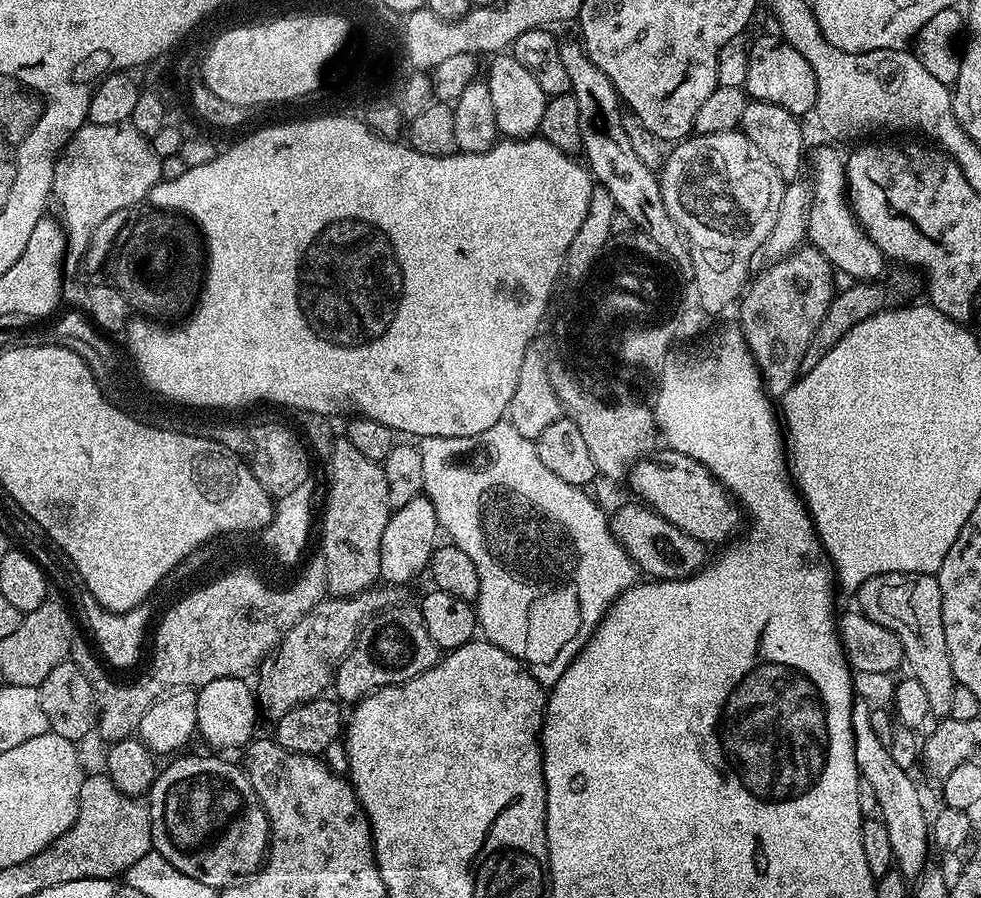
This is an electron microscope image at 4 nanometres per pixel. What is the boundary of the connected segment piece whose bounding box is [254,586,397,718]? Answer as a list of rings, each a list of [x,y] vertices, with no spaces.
[[[392,586],[373,587],[356,596],[325,598],[284,635],[278,647],[258,669],[260,681],[254,684],[259,707],[271,718],[286,714],[294,706],[319,700],[333,687],[336,665],[352,649],[356,633],[373,614],[397,603],[397,589]]]

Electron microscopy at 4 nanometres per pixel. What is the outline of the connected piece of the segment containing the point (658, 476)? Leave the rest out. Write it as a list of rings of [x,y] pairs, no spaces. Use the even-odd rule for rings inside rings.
[[[653,451],[637,460],[628,470],[626,484],[641,496],[637,497],[647,507],[666,518],[666,522],[678,526],[678,530],[690,534],[705,546],[723,545],[739,526],[740,516],[742,524],[741,509],[734,503],[728,489],[716,481],[714,474],[710,474],[702,462],[694,462],[694,458],[686,458],[686,454],[663,451]]]

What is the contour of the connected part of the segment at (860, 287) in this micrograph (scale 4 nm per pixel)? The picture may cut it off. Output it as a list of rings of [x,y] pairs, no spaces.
[[[904,270],[908,272],[892,272],[875,282],[852,282],[845,292],[837,291],[832,297],[828,312],[822,317],[822,322],[818,322],[818,330],[814,330],[814,338],[810,338],[810,346],[806,346],[806,354],[802,354],[801,373],[814,370],[822,358],[831,350],[837,342],[840,341],[848,331],[858,322],[862,322],[871,316],[877,316],[878,313],[891,309],[893,306],[904,306],[909,302],[915,301],[916,296],[921,295],[922,280],[915,271]]]

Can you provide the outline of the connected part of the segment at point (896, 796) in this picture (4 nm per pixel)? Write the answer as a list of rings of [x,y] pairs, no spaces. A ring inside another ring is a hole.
[[[852,705],[852,734],[854,736],[854,762],[860,771],[860,778],[870,782],[876,795],[878,819],[886,826],[886,834],[890,838],[890,850],[895,871],[901,872],[906,878],[916,878],[924,871],[930,849],[930,816],[924,813],[924,804],[920,801],[920,792],[911,780],[909,771],[898,766],[894,758],[890,758],[887,743],[874,734],[870,726],[869,705]]]

